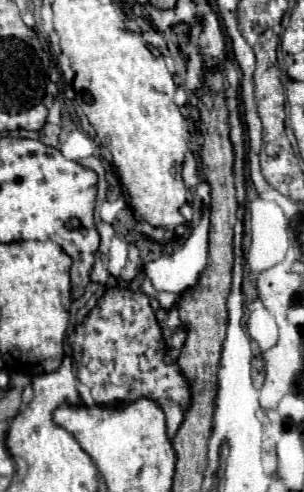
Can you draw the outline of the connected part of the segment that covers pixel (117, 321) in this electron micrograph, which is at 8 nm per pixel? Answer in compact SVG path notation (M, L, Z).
M109 290L97 300L87 318L69 336L71 360L77 366L77 380L91 390L97 404L133 402L141 396L157 400L167 416L167 434L175 436L191 404L189 380L177 360L169 354L163 330L149 304L149 296L123 290L113 296Z

